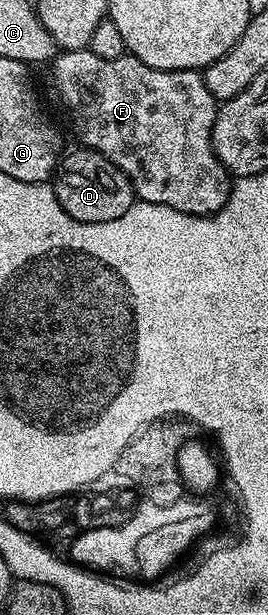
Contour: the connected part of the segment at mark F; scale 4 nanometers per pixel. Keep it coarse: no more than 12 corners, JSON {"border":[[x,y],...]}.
{"border":[[65,50],[50,63],[79,145],[133,195],[226,204],[201,71]]}

